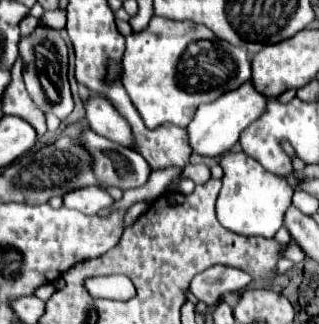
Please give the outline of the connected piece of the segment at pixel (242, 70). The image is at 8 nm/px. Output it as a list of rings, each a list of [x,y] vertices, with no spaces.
[[[153,16],[145,30],[127,36],[123,86],[147,128],[155,130],[167,122],[185,128],[201,104],[217,100],[249,78],[251,58],[247,50],[225,42],[223,56],[223,40],[205,26]]]

